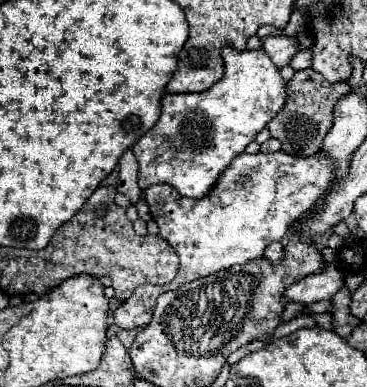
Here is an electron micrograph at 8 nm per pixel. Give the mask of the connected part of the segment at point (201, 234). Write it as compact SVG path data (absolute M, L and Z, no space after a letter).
M276 151L256 155L240 153L232 159L228 169L224 169L210 195L204 199L182 197L168 185L148 187L144 191L144 199L148 201L152 219L160 229L158 235L178 253L180 269L166 285L139 286L132 297L122 301L112 313L114 325L120 329L144 327L152 319L160 293L172 291L210 273L230 269L232 265L244 265L262 257L268 243L280 241L288 233L290 223L312 209L316 199L328 189L332 177L332 163L320 153L312 157L294 157L284 151Z

